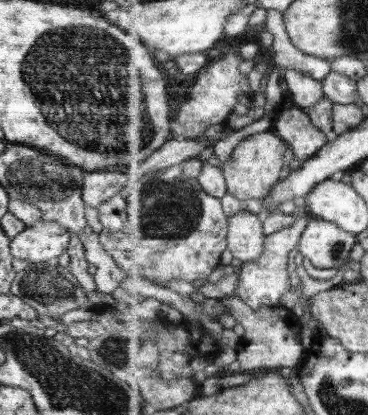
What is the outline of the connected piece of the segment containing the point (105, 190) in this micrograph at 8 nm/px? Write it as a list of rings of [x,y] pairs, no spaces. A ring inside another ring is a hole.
[[[122,171],[86,172],[82,186],[82,199],[85,206],[99,208],[125,186],[126,174]]]

